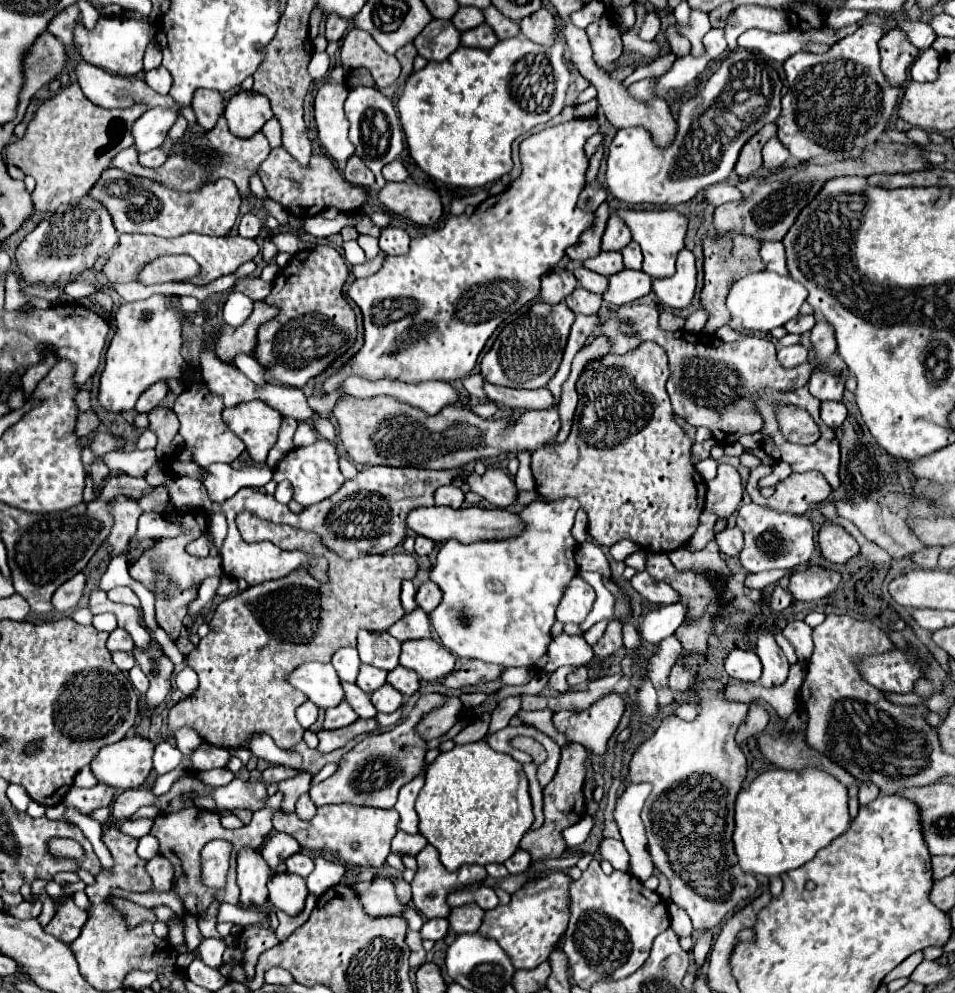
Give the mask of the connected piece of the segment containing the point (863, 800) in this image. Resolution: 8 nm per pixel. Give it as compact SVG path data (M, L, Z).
M863 782L863 784L861 784L861 788L859 788L859 804L861 804L861 806L869 804L871 800L875 800L875 798L877 798L877 794L879 794L879 792L881 792L881 790L879 790L875 784Z

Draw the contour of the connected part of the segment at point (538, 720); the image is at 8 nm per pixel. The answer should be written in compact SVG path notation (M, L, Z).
M519 710L519 716L523 718L525 724L531 724L531 726L535 726L537 730L541 730L545 736L549 736L549 738L551 738L553 742L557 742L561 748L569 744L567 736L553 726L553 712L551 712L551 710L539 710L539 712Z

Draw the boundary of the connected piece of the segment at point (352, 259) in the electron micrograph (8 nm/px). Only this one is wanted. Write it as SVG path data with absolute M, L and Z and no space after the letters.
M349 240L343 244L343 250L345 250L345 260L349 264L363 264L367 258L365 258L365 252L363 248L357 244L357 240Z

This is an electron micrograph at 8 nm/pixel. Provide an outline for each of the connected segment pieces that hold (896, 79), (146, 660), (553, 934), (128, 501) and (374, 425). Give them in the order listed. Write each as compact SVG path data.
M895 28L881 38L881 70L891 86L903 86L907 80L907 68L917 58L917 52L907 44L907 36Z
M151 642L149 650L135 648L133 656L151 682L151 686L147 690L147 708L143 710L143 714L149 716L153 712L153 708L157 704L163 704L167 700L167 694L171 692L173 662L159 650L159 646L155 642Z
M551 872L527 882L527 886L523 886L511 896L511 902L507 906L497 906L485 912L483 926L479 928L479 932L487 938L497 940L517 970L537 968L541 962L549 958L551 950L555 948L555 942L559 942L567 930L567 922L569 922L567 886L569 884L571 884L571 878L563 872Z
M117 496L113 500L111 514L113 514L113 528L111 528L107 542L111 544L113 550L111 550L109 558L123 554L127 558L127 562L133 564L145 550L149 550L157 544L155 538L145 538L145 540L139 540L135 548L129 548L129 542L133 540L133 536L137 532L137 520L143 514L143 510L137 506L135 498Z
M375 396L375 398L341 398L333 414L339 422L339 436L341 442L349 454L349 458L357 464L367 464L367 466L393 466L393 468L427 468L427 470L451 470L461 464L479 460L479 458L493 458L499 454L509 454L509 452L523 452L531 450L535 452L537 448L555 442L555 434L559 432L559 414L555 408L551 410L529 410L523 414L523 418L507 428L505 420L485 420L477 414L471 412L471 408L463 402L455 402L445 406L439 414L429 416L421 408L409 406L393 396Z

